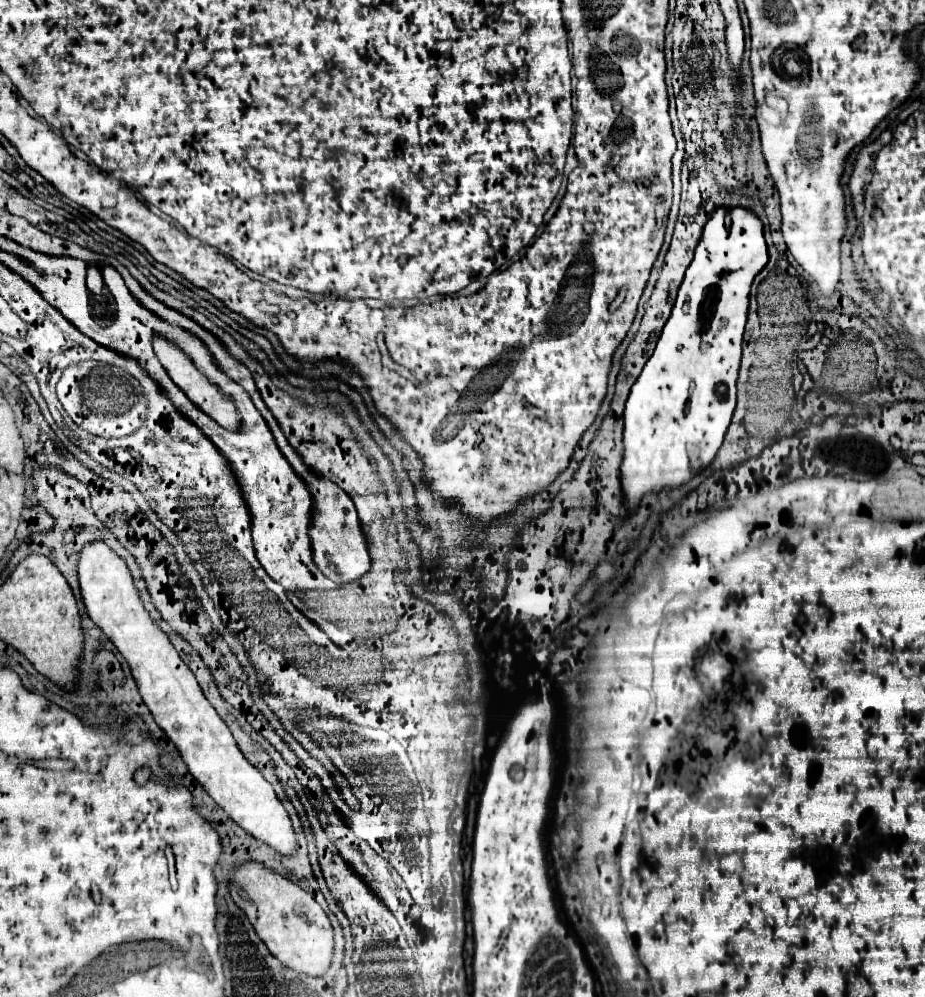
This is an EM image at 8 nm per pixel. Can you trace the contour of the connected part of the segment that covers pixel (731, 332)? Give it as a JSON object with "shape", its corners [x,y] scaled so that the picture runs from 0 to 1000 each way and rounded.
{"shape":[[[779,207],[769,215],[751,249],[751,259],[734,287],[730,307],[712,337],[710,349],[682,389],[676,405],[671,485],[676,508],[680,512],[689,510],[691,499],[699,493],[741,485],[775,457],[795,411],[795,383],[801,363],[801,343],[808,323],[812,285],[829,263],[831,253],[825,237],[825,223],[816,213],[801,207]]]}

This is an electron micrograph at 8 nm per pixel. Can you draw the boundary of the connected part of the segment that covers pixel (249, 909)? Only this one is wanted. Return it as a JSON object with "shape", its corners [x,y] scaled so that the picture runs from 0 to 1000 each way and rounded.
{"shape":[[[265,865],[265,869],[258,869],[248,881],[248,897],[302,965],[334,979],[349,979],[356,973],[362,947],[360,931],[354,917],[334,895],[310,879],[282,869],[282,865]]]}

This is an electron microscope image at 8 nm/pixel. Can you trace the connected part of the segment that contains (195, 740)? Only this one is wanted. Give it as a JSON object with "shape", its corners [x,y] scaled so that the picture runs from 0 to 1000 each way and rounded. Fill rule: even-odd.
{"shape":[[[111,544],[96,546],[85,560],[85,584],[96,620],[137,662],[155,704],[172,730],[191,748],[196,762],[202,766],[209,780],[265,835],[291,847],[302,857],[315,857],[321,851],[321,841],[312,816],[297,798],[293,786],[261,756],[245,726],[219,698],[209,674],[155,610],[135,562]]]}

